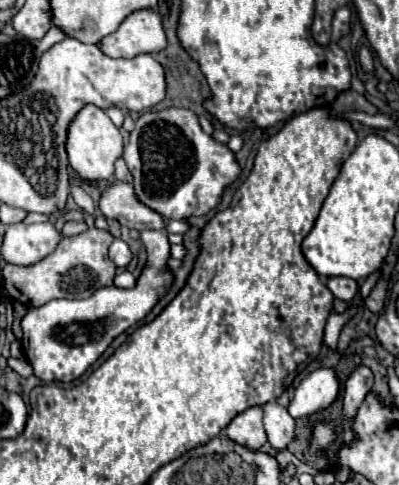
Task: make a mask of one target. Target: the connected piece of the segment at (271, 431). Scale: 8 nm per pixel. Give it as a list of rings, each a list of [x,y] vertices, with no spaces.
[[[272,401],[264,405],[264,429],[272,447],[280,451],[286,449],[294,437],[294,419],[286,407]]]

